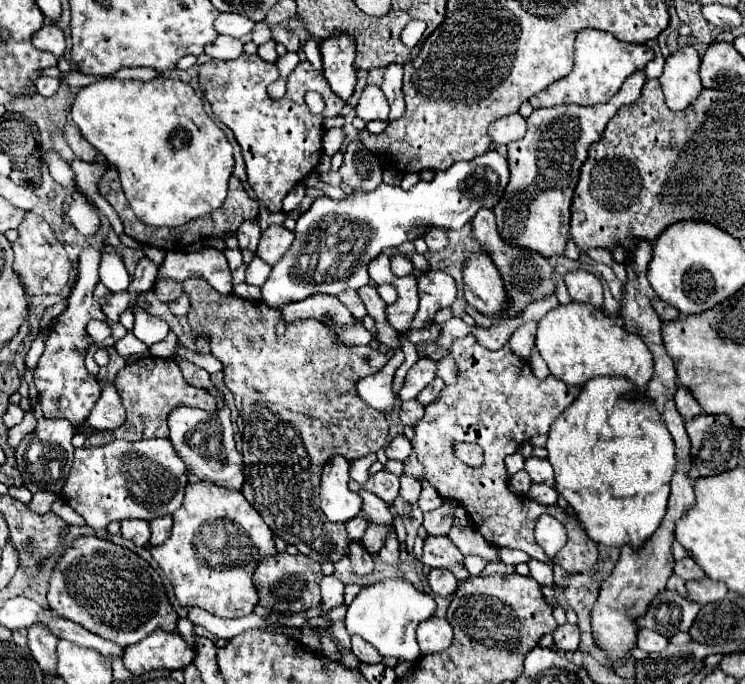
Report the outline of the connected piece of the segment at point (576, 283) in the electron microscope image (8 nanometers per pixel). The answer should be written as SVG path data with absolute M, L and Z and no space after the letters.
M570 271L564 275L564 283L568 287L572 301L586 301L594 307L602 305L602 283L590 271Z

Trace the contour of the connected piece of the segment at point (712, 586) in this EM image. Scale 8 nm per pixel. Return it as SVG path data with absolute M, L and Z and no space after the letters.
M706 579L706 583L686 583L686 591L688 591L688 599L700 605L724 599L728 593L724 583L714 583L712 579Z

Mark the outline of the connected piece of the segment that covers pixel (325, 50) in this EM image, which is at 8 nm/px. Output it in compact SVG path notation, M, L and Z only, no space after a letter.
M334 35L320 41L320 55L322 55L322 69L324 77L330 83L332 91L340 99L348 99L354 93L356 85L356 43L350 35Z

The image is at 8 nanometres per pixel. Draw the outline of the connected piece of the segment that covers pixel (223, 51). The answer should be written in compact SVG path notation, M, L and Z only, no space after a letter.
M218 35L218 39L210 45L206 45L206 55L212 59L238 59L242 55L242 41L240 39L230 39L226 35Z

